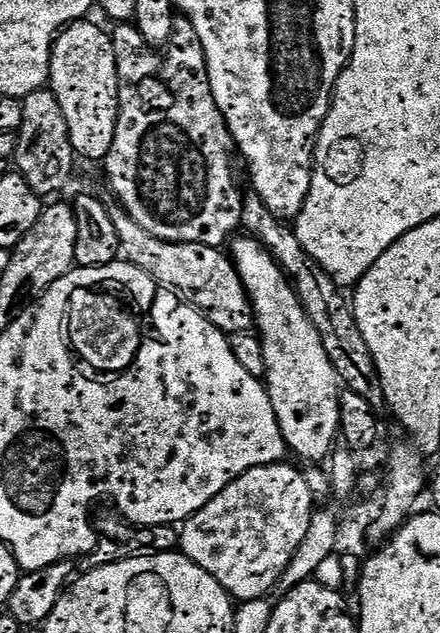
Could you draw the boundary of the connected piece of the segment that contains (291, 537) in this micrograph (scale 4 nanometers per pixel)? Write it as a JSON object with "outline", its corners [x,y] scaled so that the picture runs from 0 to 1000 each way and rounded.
{"outline":[[[659,733],[584,736],[511,768],[452,812],[441,812],[411,826],[409,874],[443,888],[464,904],[473,904],[473,910],[491,915],[525,946],[543,953],[582,949],[607,943],[616,937],[611,932],[623,932],[634,924],[634,915],[700,842],[716,804],[718,793],[702,765]]]}

